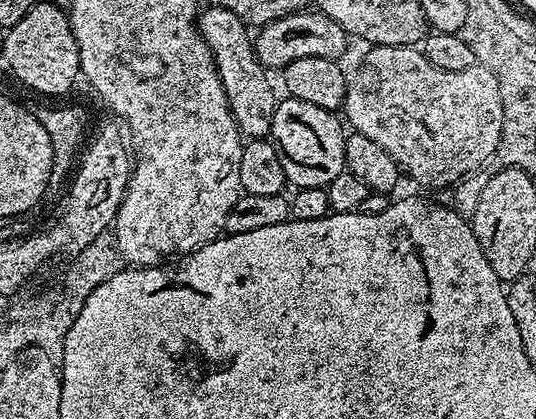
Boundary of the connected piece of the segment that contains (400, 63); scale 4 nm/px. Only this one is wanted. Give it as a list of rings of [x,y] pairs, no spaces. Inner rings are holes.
[[[373,45],[367,50],[369,53],[365,55],[364,62],[360,65],[360,70],[353,76],[348,83],[348,90],[344,96],[342,106],[343,116],[348,116],[347,124],[353,130],[362,135],[366,135],[366,139],[374,139],[374,143],[386,147],[386,151],[394,158],[396,164],[401,170],[406,171],[420,185],[429,185],[432,189],[444,189],[455,186],[457,182],[464,177],[465,174],[471,174],[473,171],[479,170],[481,166],[489,162],[495,153],[495,149],[500,142],[500,132],[502,131],[502,95],[498,91],[498,79],[493,73],[488,72],[488,68],[482,64],[475,64],[466,67],[466,71],[442,71],[438,67],[434,67],[430,63],[430,59],[424,57],[423,52],[419,48],[411,45]]]

